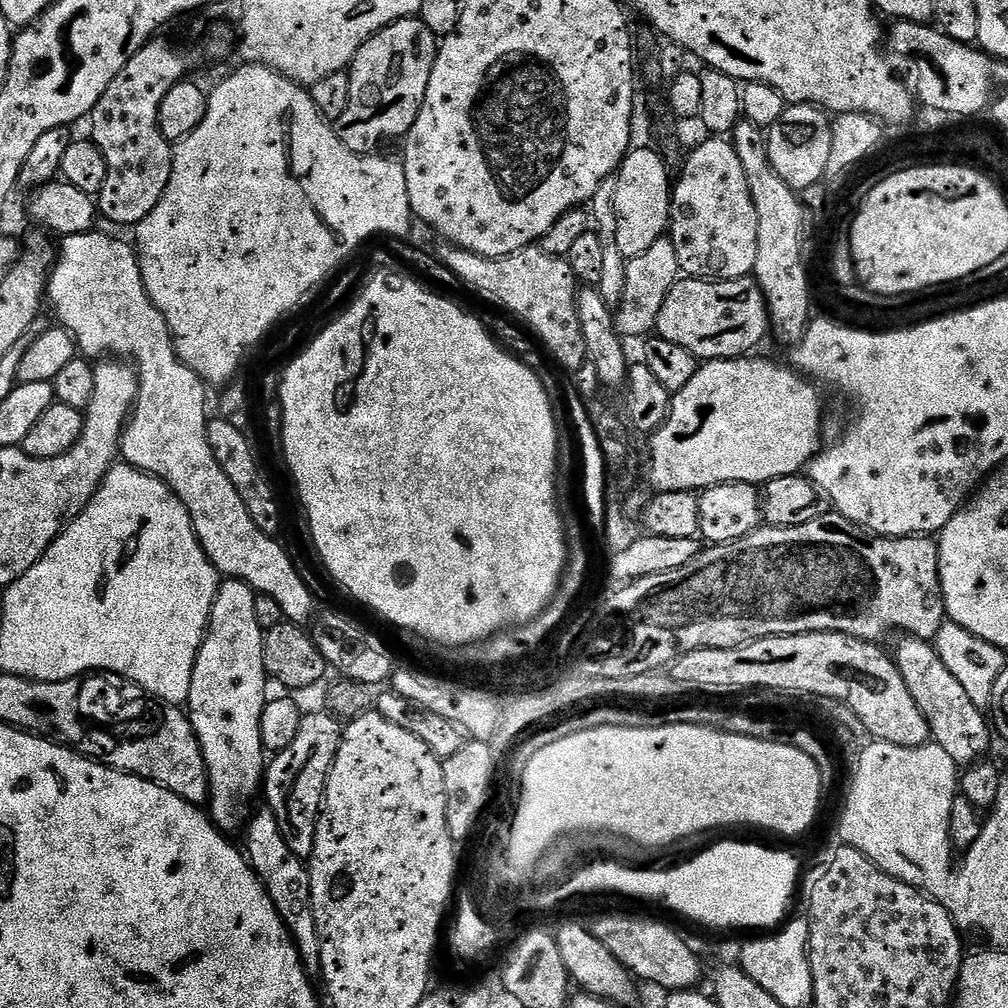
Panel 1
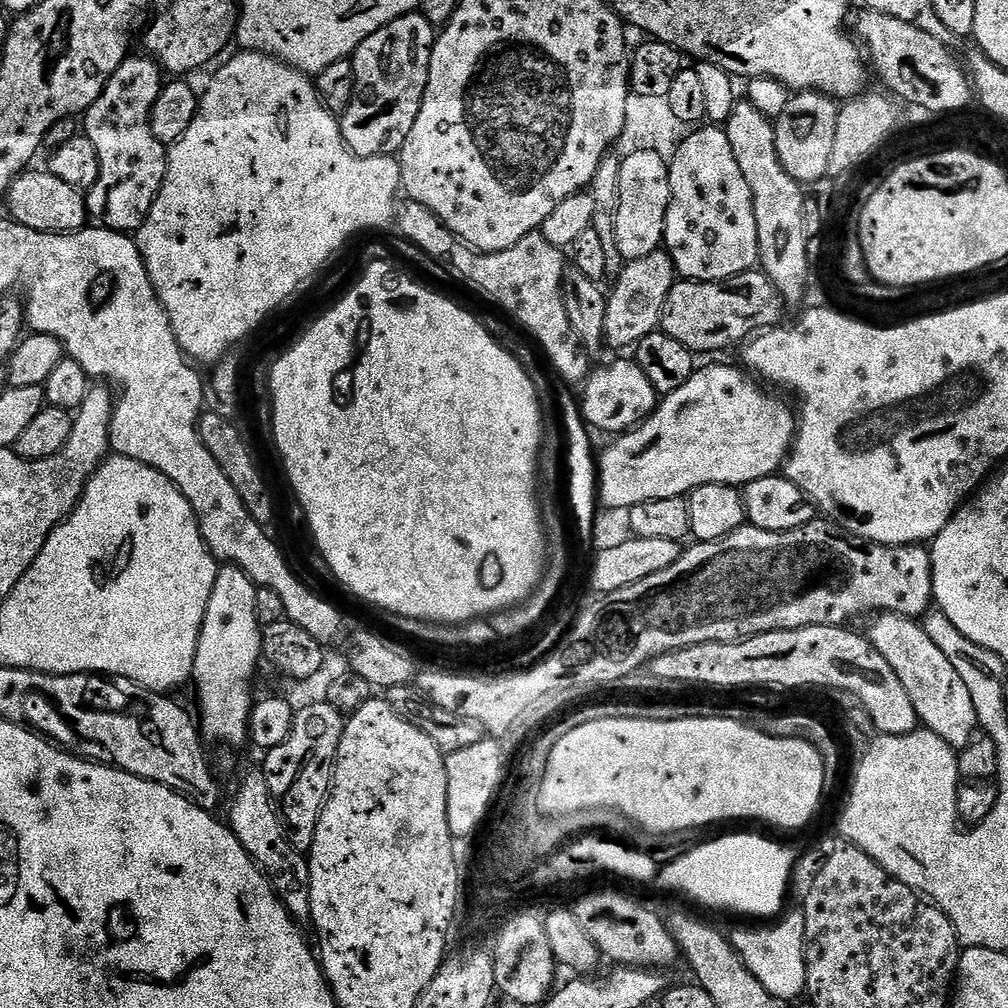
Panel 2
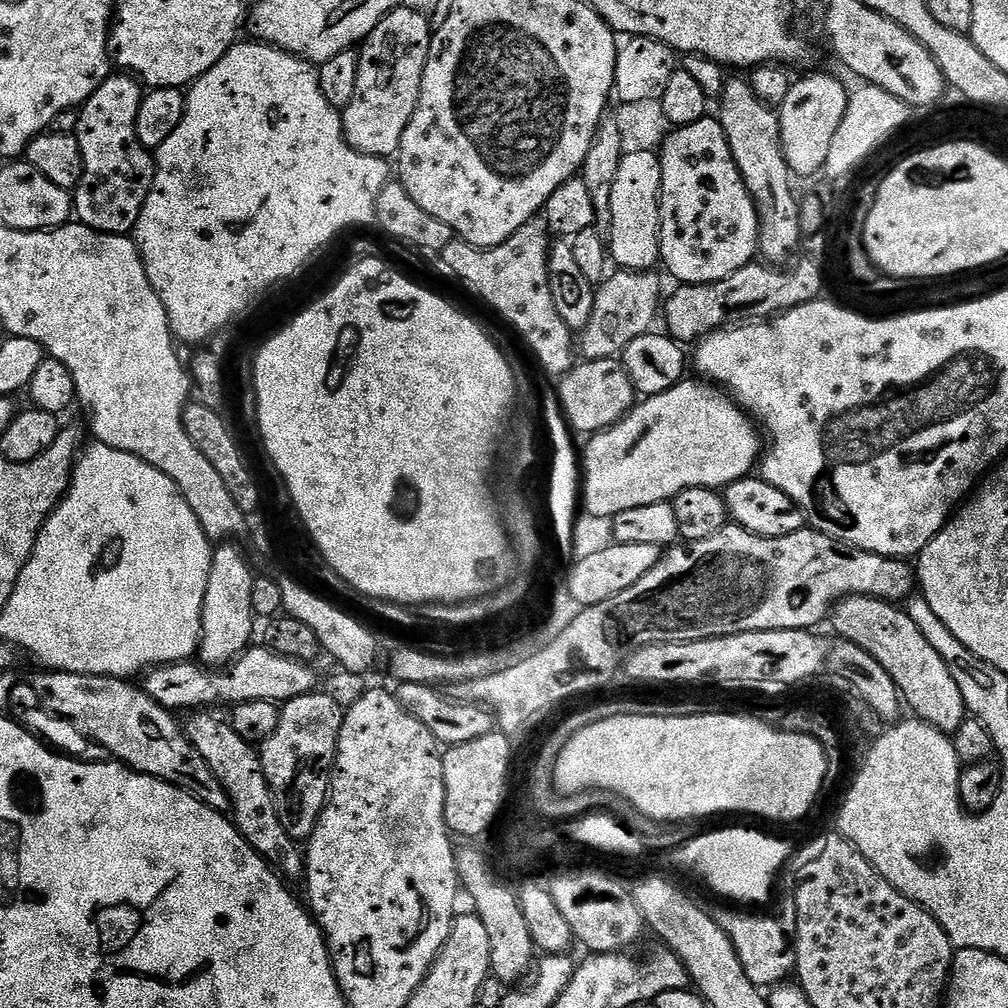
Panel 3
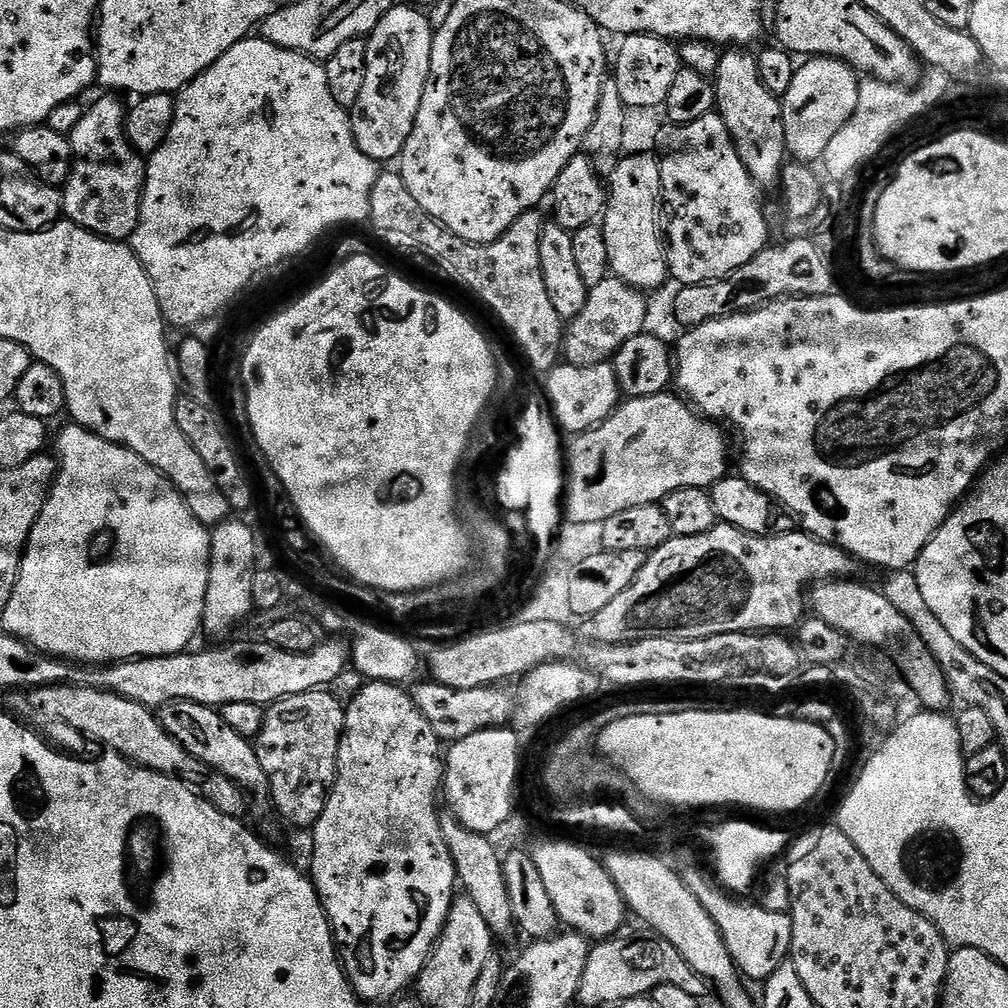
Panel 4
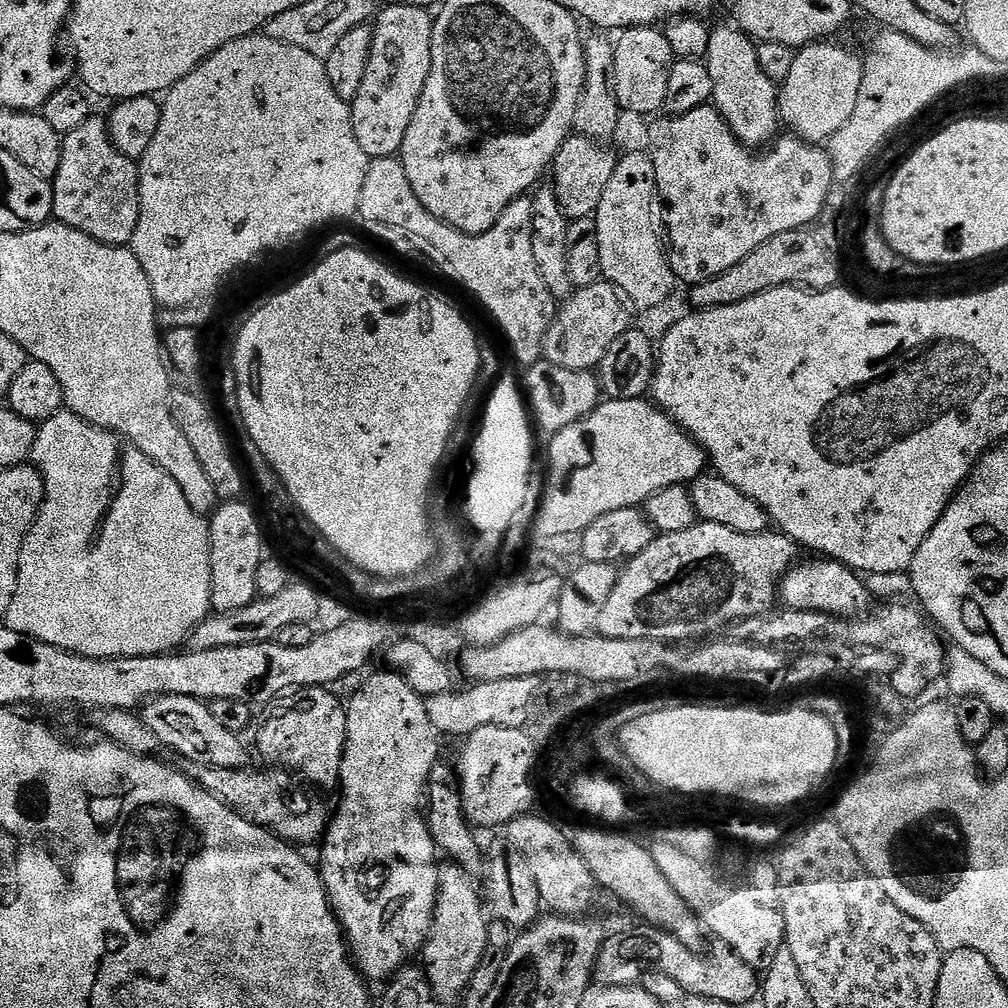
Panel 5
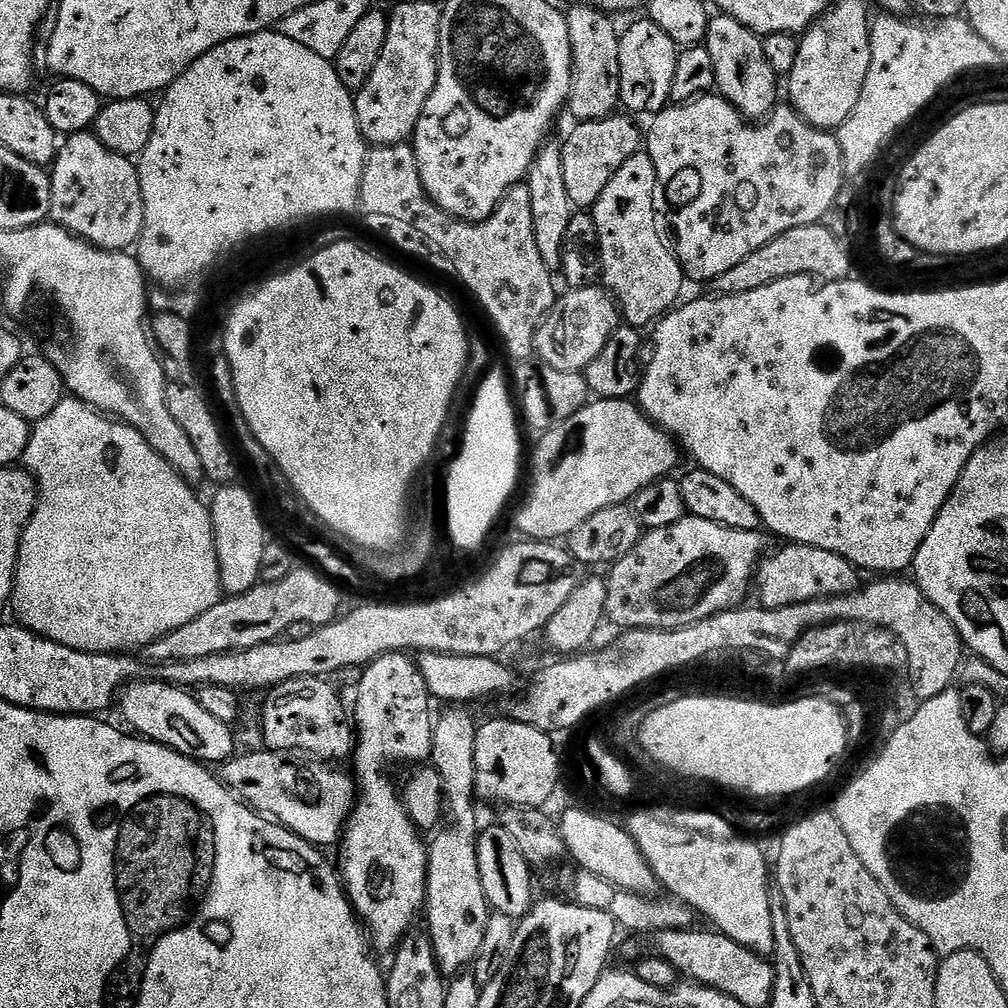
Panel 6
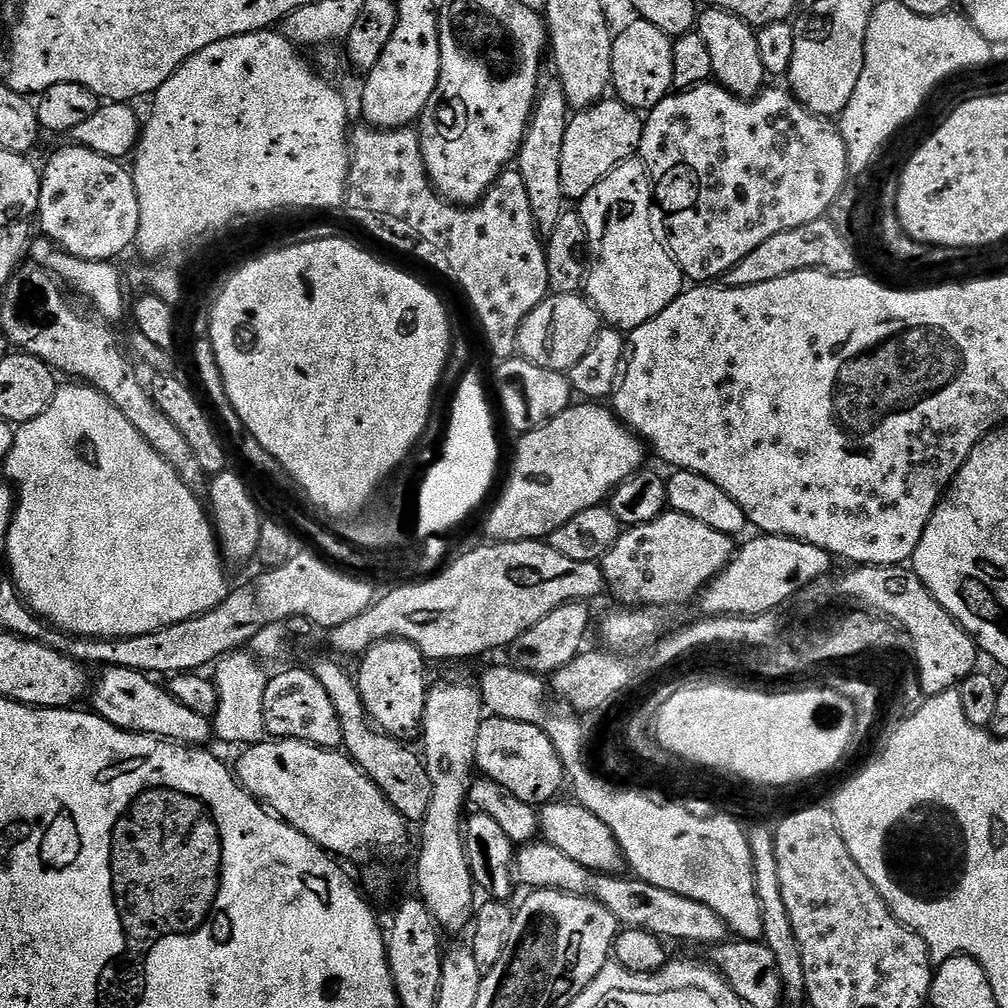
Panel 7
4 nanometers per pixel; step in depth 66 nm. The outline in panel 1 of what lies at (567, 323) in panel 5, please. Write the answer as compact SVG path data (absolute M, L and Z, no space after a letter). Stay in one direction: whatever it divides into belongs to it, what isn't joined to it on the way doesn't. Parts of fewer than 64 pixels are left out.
M662 238L654 242L650 250L642 250L642 254L628 260L626 290L614 312L616 330L621 337L644 335L647 337L655 329L658 314L662 310L662 302L666 302L666 294L670 294L670 290L676 285L676 281L681 279L681 276L678 253L671 238Z

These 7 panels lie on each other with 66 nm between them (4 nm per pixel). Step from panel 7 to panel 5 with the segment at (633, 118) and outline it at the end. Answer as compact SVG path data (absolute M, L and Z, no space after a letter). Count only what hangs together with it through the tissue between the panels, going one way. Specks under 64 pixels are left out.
M573 134L558 150L556 159L550 168L550 180L558 198L558 206L562 206L562 214L570 222L587 220L595 217L598 206L602 202L602 194L606 194L606 186L610 182L610 174L614 174L618 156L599 140L591 140L586 136Z

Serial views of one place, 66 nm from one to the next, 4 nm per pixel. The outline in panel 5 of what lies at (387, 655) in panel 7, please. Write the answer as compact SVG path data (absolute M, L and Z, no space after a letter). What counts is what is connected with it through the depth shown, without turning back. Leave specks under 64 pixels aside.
M383 671L368 676L358 692L347 701L346 746L338 785L340 805L331 813L319 845L318 859L328 903L332 905L336 921L344 929L350 959L368 982L387 981L411 961L408 959L415 952L417 955L423 949L440 885L436 860L438 849L422 815L422 801L433 779L432 767L436 764L441 741L430 722L430 714L426 714L425 697L415 692L400 673Z

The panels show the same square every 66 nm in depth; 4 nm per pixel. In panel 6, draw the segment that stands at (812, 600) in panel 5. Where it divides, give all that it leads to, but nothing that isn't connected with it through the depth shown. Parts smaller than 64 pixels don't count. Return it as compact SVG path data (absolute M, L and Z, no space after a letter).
M785 543L776 553L765 555L759 561L754 572L754 588L760 591L759 603L766 608L781 608L805 604L811 600L827 600L833 596L842 596L849 591L848 575L854 572L854 565L849 560L821 548L812 548L809 544Z

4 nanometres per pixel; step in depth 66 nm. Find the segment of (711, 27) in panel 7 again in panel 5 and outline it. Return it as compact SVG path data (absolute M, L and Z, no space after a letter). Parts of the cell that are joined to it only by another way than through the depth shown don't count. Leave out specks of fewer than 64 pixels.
M731 27L711 29L706 63L714 82L712 104L736 135L736 141L749 150L760 150L777 139L776 127L782 124L778 85L762 74L758 47L752 37L747 32L741 32L739 27Z

